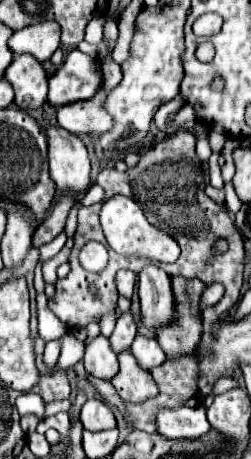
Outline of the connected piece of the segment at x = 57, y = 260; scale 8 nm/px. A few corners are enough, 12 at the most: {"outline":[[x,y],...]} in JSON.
{"outline":[[72,239],[42,263],[44,283],[56,283],[58,265],[68,261]]}

